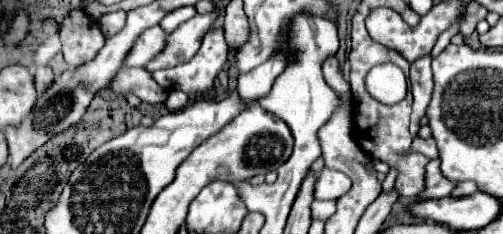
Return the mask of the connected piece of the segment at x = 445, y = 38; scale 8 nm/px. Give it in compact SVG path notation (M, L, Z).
M451 26L449 30L445 30L445 32L439 36L437 44L435 44L433 50L431 50L431 58L437 58L437 56L439 56L439 52L449 44L449 40L453 38L453 34L457 34L457 26Z

